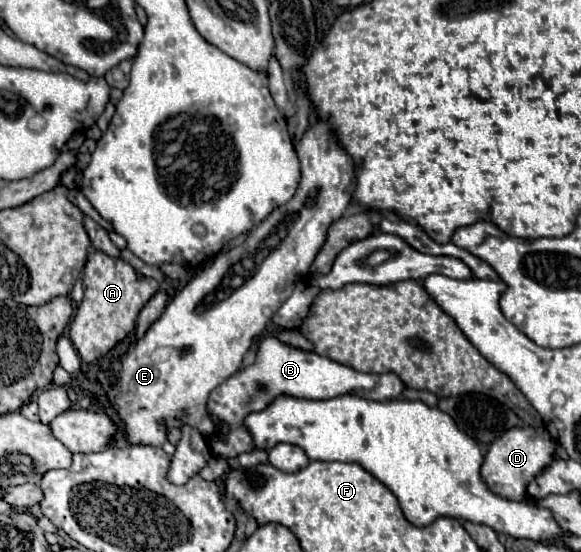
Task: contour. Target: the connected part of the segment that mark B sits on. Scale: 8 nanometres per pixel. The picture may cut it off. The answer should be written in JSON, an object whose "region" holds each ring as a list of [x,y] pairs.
{"region":[[[269,336],[261,342],[257,360],[253,366],[247,366],[243,372],[233,374],[229,380],[219,384],[207,402],[207,412],[215,424],[227,424],[227,426],[237,426],[229,428],[227,436],[215,436],[209,444],[215,456],[237,456],[241,452],[249,452],[255,448],[253,438],[249,432],[243,428],[243,418],[249,412],[259,412],[263,410],[275,396],[279,394],[289,394],[295,398],[313,398],[313,400],[325,400],[325,398],[335,398],[341,394],[357,394],[361,398],[369,400],[397,400],[401,398],[401,392],[405,390],[405,384],[401,378],[393,372],[387,374],[363,374],[357,372],[349,366],[337,364],[325,356],[319,356],[315,352],[303,352],[297,348],[291,348],[287,344],[281,344],[277,338]]]}

